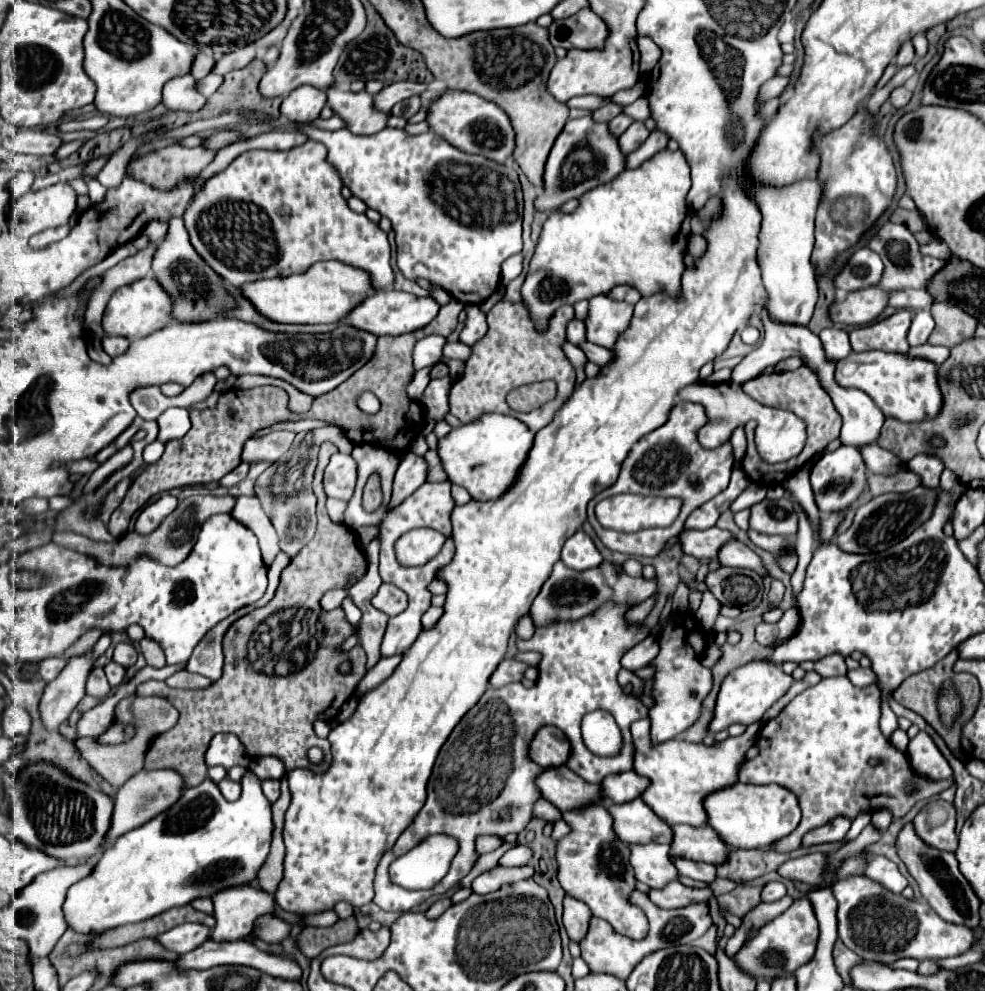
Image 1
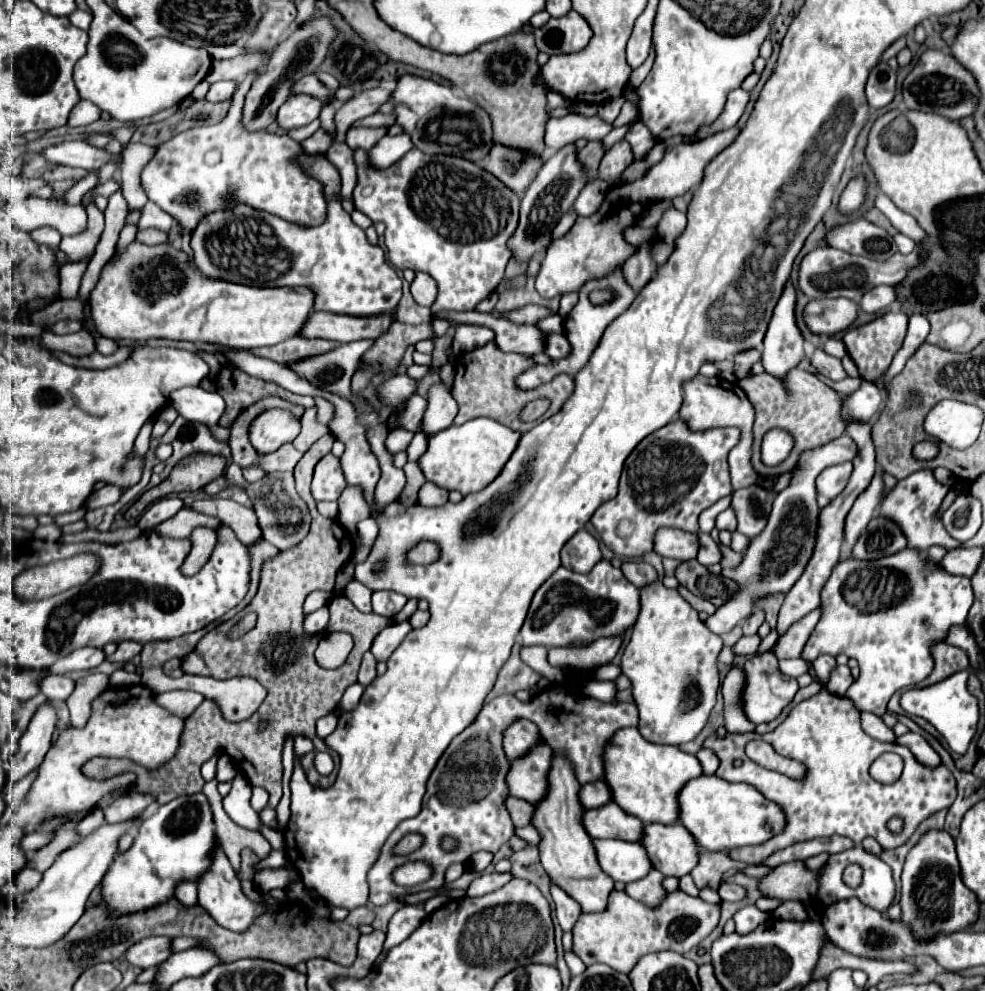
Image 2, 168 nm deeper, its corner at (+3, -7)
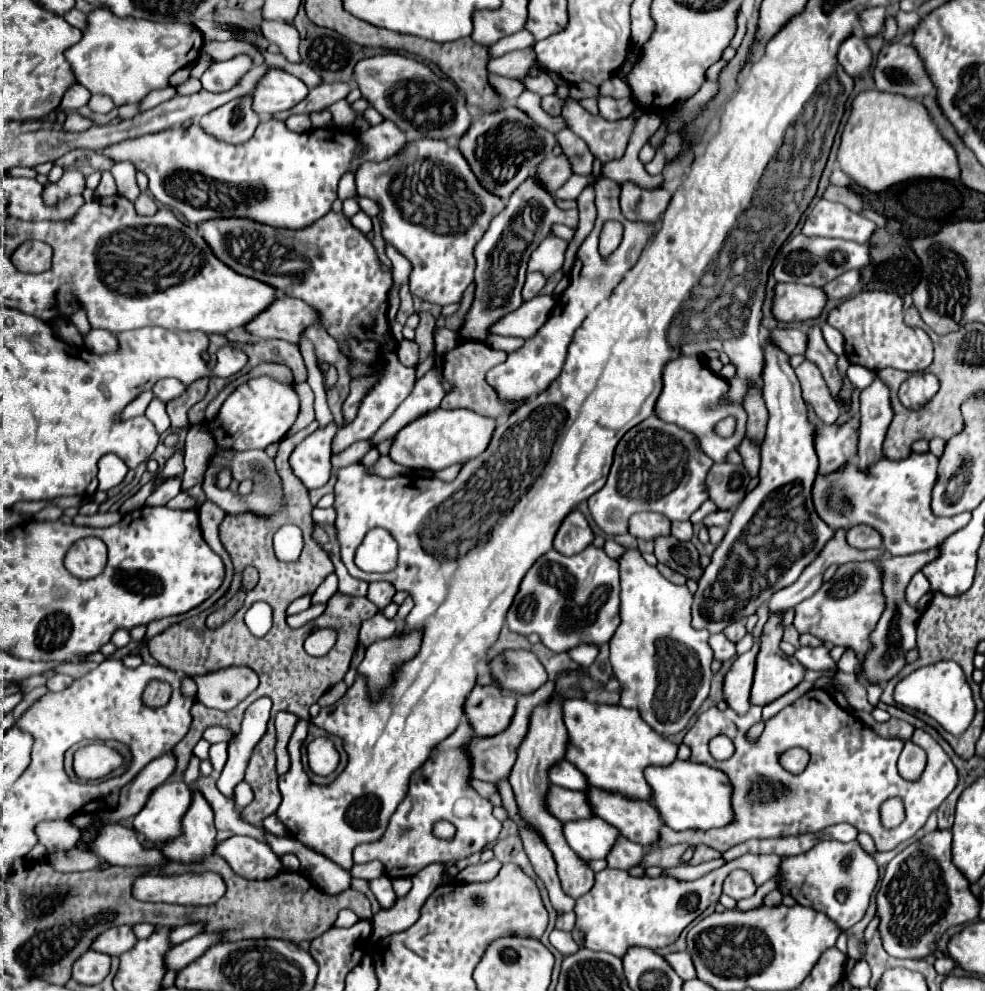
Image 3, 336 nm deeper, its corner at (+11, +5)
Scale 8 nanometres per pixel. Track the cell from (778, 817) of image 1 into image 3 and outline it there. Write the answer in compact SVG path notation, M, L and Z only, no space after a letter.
M675 760L669 766L649 766L645 778L653 790L653 804L657 806L665 826L671 830L711 830L733 824L731 808L731 780L721 770L691 760Z

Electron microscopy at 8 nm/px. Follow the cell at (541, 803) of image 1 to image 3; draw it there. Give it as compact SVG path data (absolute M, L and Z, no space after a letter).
M473 780L471 784L473 784L473 788L475 788L483 798L489 798L493 806L503 806L501 796L499 796L499 790L497 790L497 786L495 786L495 784L481 782L481 780Z

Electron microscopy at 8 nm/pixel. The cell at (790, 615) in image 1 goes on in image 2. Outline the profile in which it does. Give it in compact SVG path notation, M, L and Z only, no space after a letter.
M743 636L743 638L733 646L733 654L735 654L735 656L749 656L749 654L755 654L759 642L761 642L759 636Z

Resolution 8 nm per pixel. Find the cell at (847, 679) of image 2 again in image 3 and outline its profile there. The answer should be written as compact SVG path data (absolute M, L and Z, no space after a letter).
M825 646L819 648L799 648L795 652L795 658L809 670L817 670L817 672L837 672L837 662L831 658L829 650Z

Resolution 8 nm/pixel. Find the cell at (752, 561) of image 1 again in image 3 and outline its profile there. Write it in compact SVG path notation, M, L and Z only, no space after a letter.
M687 520L687 522L673 522L671 534L673 534L677 540L689 542L689 540L693 538L693 524L691 524L689 520Z

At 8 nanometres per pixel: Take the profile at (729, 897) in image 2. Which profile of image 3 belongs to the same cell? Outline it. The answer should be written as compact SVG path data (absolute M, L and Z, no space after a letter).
M735 870L731 872L725 882L723 882L723 894L741 900L741 898L749 898L753 892L757 890L757 886L753 884L753 878L743 872L743 870Z

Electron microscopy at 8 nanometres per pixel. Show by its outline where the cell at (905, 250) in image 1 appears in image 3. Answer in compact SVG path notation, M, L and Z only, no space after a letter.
M819 200L811 214L807 216L801 232L807 236L827 236L853 242L867 242L871 240L875 230L877 230L875 222L857 212L851 212L847 206Z

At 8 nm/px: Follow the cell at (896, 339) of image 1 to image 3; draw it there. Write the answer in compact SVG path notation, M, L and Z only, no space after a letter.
M859 292L853 298L845 300L839 308L829 312L827 318L829 326L837 328L843 338L845 338L845 356L849 358L851 364L859 364L865 366L873 372L879 372L883 368L897 368L897 370L907 370L907 372L923 372L931 362L933 362L933 346L931 346L931 338L915 328L911 330L909 326L905 326L903 322L903 300L899 294L891 294L891 292Z

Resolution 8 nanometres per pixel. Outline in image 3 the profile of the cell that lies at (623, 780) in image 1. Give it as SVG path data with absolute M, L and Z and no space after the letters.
M561 760L557 766L553 766L551 772L549 772L549 778L551 778L551 782L555 786L563 786L567 790L583 790L583 792L587 792L587 788L589 788L587 778L583 776L583 772L579 772L567 760Z

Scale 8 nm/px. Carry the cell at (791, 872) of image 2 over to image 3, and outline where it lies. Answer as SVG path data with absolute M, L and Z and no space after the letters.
M745 854L691 882L677 880L671 876L635 878L625 870L605 868L595 874L595 886L585 896L577 898L575 930L583 932L583 948L595 952L609 952L619 958L631 946L647 946L657 950L673 944L707 906L717 904L721 896L721 884L729 872L737 868L745 870L753 876L755 884L761 886L779 872L779 864L781 858L775 854Z

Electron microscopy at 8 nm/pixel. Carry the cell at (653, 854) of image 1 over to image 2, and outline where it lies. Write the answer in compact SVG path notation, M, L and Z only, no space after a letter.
M593 840L593 848L597 852L597 862L605 874L609 874L615 882L631 882L643 878L651 870L651 862L647 860L643 846L637 842L625 840Z

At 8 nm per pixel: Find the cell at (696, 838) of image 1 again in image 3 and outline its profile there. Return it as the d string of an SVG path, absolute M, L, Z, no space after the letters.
M593 786L589 788L587 796L591 800L595 816L619 828L621 836L635 844L641 844L643 848L657 846L663 820L651 802L629 800L621 794L609 794Z

